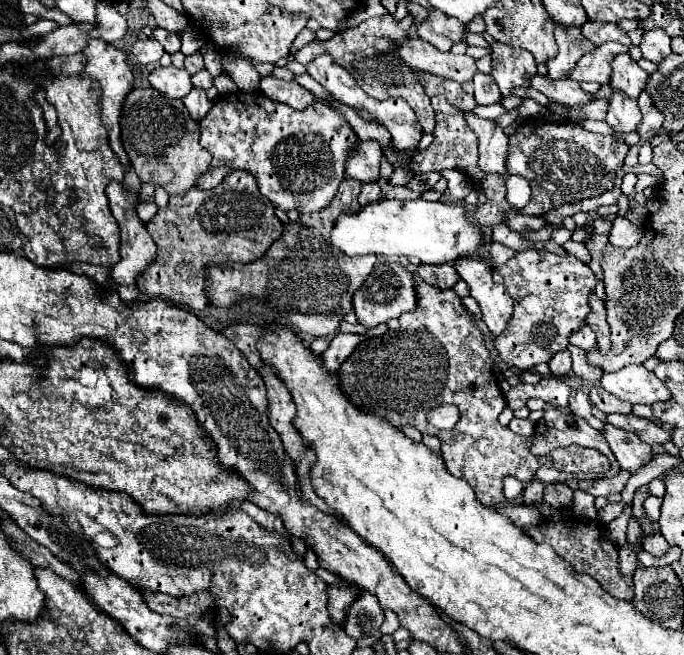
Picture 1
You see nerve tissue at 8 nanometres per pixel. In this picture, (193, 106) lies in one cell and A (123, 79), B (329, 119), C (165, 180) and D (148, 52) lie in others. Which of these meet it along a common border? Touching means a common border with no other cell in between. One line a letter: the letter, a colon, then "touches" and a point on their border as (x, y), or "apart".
A: apart
B: touches (206, 112)
C: touches (188, 111)
D: apart

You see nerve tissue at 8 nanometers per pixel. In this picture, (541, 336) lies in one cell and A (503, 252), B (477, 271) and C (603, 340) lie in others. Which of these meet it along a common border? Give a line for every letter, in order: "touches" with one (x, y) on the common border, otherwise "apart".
A: touches (505, 261)
B: touches (510, 297)
C: touches (589, 306)

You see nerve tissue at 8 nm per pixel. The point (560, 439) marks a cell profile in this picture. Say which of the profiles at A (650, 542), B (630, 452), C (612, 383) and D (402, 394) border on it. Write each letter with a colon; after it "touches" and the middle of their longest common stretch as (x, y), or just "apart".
A: apart
B: touches (611, 450)
C: apart
D: touches (571, 445)

